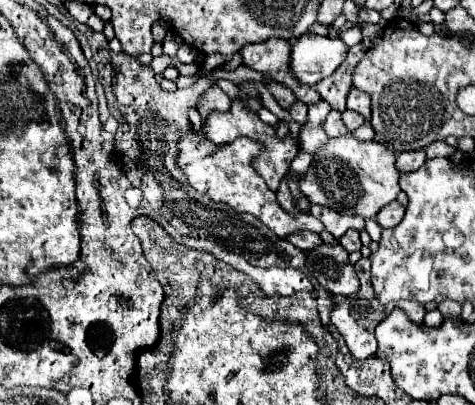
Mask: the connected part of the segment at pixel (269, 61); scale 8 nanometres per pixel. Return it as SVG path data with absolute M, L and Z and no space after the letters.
M272 37L264 43L250 43L240 49L240 53L244 57L244 65L264 75L268 73L274 81L288 85L292 93L306 105L320 101L318 93L310 85L304 85L294 75L290 75L290 41Z

